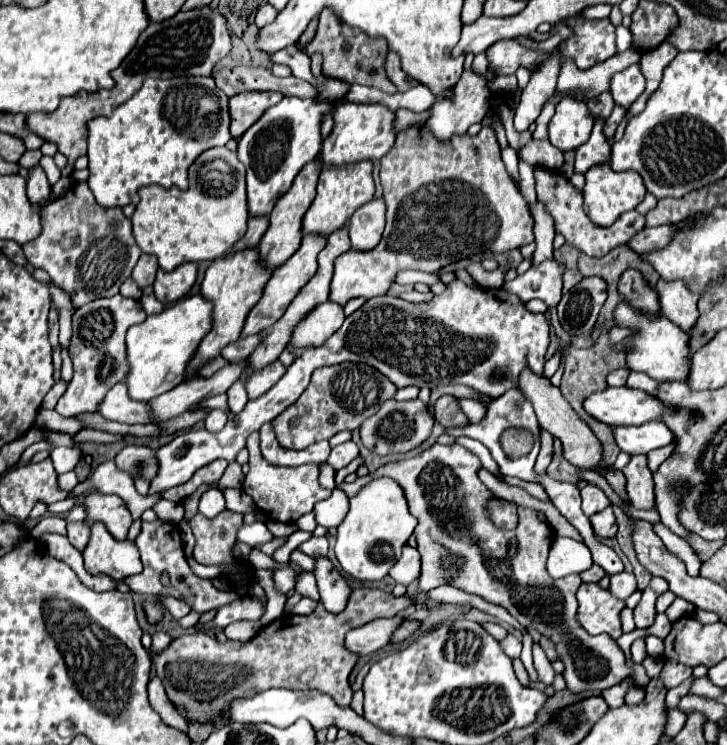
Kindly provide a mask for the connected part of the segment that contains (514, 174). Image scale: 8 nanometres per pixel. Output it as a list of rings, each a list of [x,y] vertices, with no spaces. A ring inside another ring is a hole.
[[[507,146],[507,148],[501,150],[501,158],[503,158],[503,162],[505,162],[507,172],[511,174],[511,178],[519,184],[519,172],[517,172],[517,150],[511,148],[511,146]]]

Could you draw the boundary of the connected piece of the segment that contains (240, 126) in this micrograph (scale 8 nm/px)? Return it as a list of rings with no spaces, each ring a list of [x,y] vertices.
[[[239,94],[235,98],[229,98],[229,116],[231,116],[231,138],[241,138],[245,134],[245,130],[249,126],[253,126],[261,114],[269,108],[269,106],[275,106],[279,100],[283,98],[283,94]]]

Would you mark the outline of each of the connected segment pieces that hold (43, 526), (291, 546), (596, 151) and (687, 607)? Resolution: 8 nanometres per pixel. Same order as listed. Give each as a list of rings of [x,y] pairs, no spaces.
[[[49,515],[39,521],[39,523],[30,531],[30,535],[35,539],[39,539],[45,533],[66,535],[66,532],[65,519],[56,515]]]
[[[303,530],[291,534],[291,536],[273,552],[273,560],[275,560],[277,564],[287,564],[289,558],[291,558],[291,552],[293,552],[301,542],[305,542],[305,540],[309,540],[309,538],[311,538],[311,534],[309,534],[309,532],[303,532]]]
[[[597,120],[591,138],[575,150],[575,172],[585,174],[591,166],[605,164],[611,156],[611,144],[603,138],[603,120]]]
[[[676,597],[671,606],[669,606],[665,611],[665,614],[669,618],[670,622],[674,622],[685,615],[692,614],[693,611],[693,604],[683,600],[682,598]]]

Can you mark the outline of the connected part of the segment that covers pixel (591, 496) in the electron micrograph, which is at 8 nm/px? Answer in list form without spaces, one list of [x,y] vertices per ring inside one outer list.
[[[587,484],[585,488],[581,488],[581,498],[583,498],[583,512],[585,512],[585,516],[593,516],[595,512],[601,512],[607,506],[611,506],[609,498],[597,486],[589,486]]]

